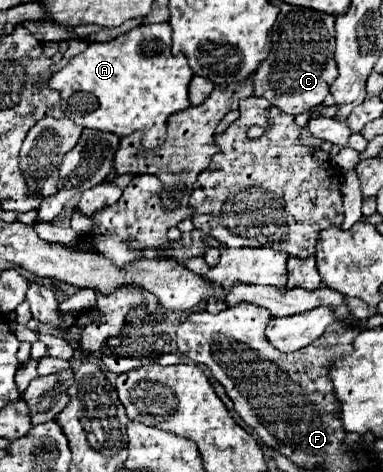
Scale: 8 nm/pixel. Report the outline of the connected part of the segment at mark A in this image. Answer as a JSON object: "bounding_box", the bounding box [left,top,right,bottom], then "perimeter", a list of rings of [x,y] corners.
{"bounding_box":[50,24,192,148],"perimeter":[[[140,24],[128,34],[112,38],[108,42],[90,42],[88,48],[74,56],[60,72],[50,78],[50,88],[58,90],[62,96],[64,114],[82,128],[114,132],[118,136],[128,136],[136,130],[142,132],[142,142],[146,148],[154,148],[166,140],[166,120],[170,114],[190,106],[188,84],[192,70],[186,56],[172,56],[170,46],[170,24]]]}

